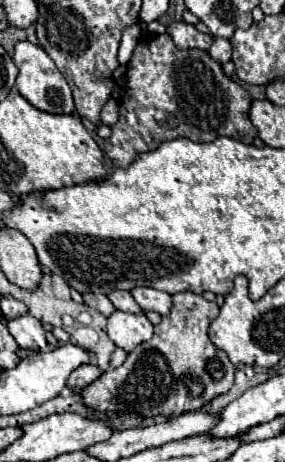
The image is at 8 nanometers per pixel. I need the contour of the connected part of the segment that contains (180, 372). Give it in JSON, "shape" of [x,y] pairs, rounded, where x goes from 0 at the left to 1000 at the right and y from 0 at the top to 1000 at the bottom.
{"shape":[[[614,634],[600,677],[544,708],[537,729],[481,747],[425,794],[368,803],[284,846],[298,877],[382,890],[389,898],[439,890],[474,890],[509,903],[635,898],[691,890],[747,859],[796,851],[825,825],[825,790],[726,725],[733,699],[761,677],[768,660],[754,652],[726,652],[684,634]]]}

